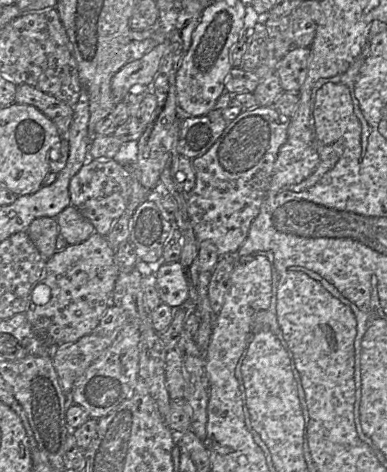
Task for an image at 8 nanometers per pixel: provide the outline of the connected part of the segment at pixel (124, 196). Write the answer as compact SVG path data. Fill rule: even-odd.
M89 158L71 178L69 193L71 205L91 222L95 232L106 236L127 207L130 196L130 171L115 159Z

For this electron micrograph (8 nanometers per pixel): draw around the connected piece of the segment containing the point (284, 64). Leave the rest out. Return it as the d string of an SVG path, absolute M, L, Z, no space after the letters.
M293 47L279 62L276 73L282 89L299 92L309 68L310 47Z

